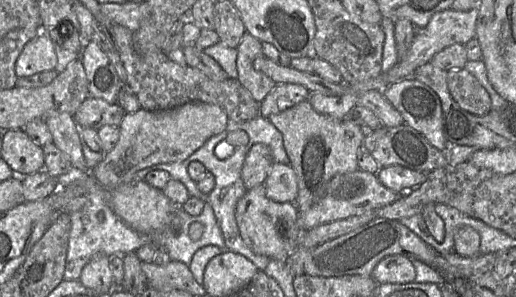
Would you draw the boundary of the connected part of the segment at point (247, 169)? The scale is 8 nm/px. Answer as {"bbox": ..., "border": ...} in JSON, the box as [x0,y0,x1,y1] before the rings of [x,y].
{"bbox":[241,143,274,190],"border":[[[262,143],[254,144],[249,150],[241,177],[246,190],[262,185],[274,163],[269,147]]]}

